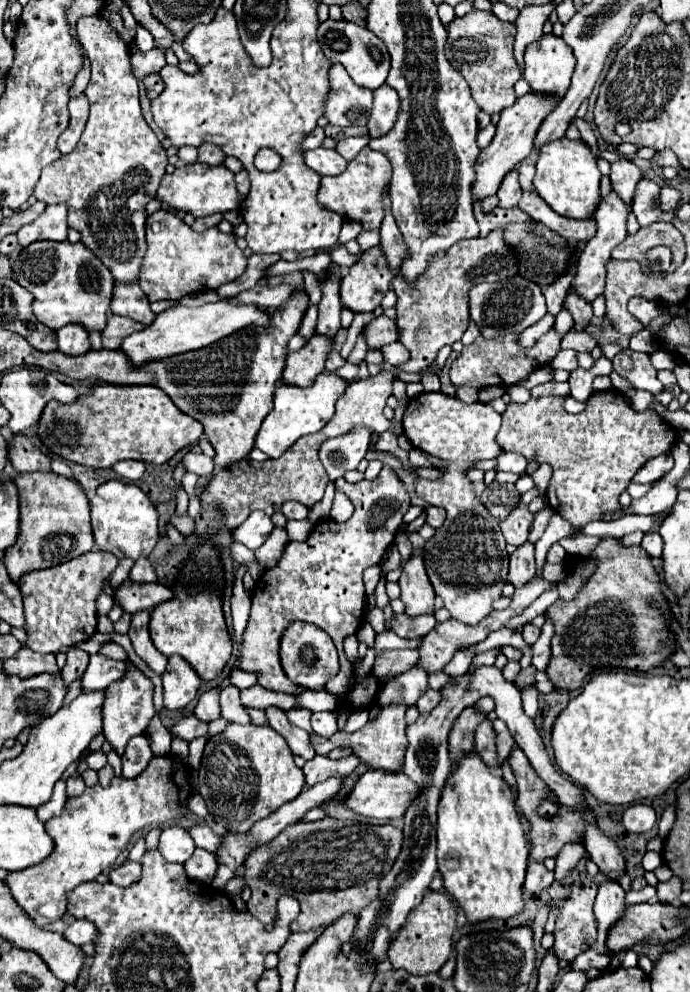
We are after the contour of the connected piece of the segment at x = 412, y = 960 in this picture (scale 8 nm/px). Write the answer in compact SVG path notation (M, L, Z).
M427 890L423 902L409 912L407 922L401 926L401 930L397 932L397 936L389 946L389 960L393 968L403 968L415 976L439 972L439 968L447 962L453 950L453 932L457 930L457 912L459 908L455 906L453 898L435 890Z

